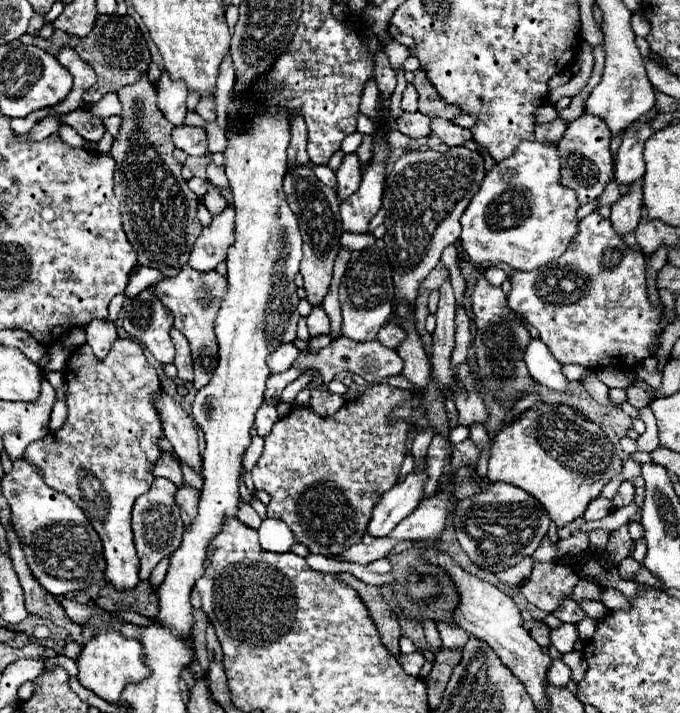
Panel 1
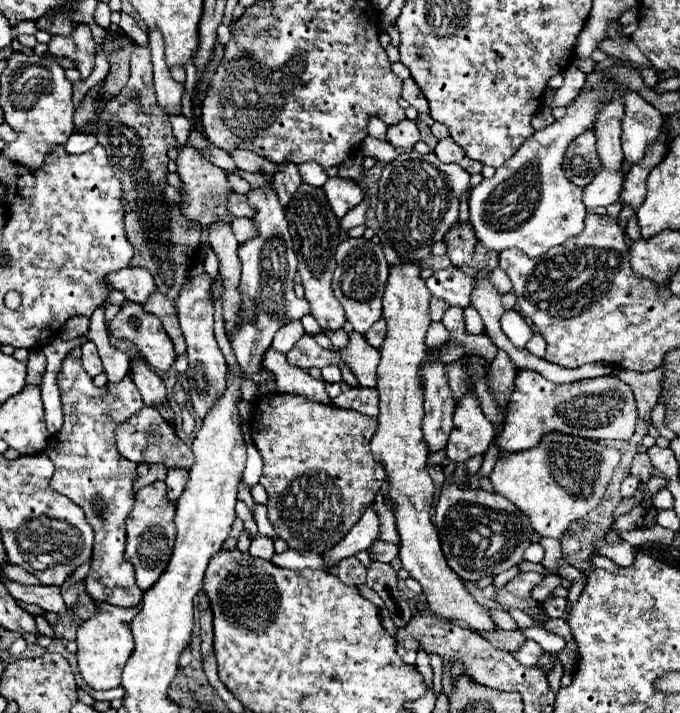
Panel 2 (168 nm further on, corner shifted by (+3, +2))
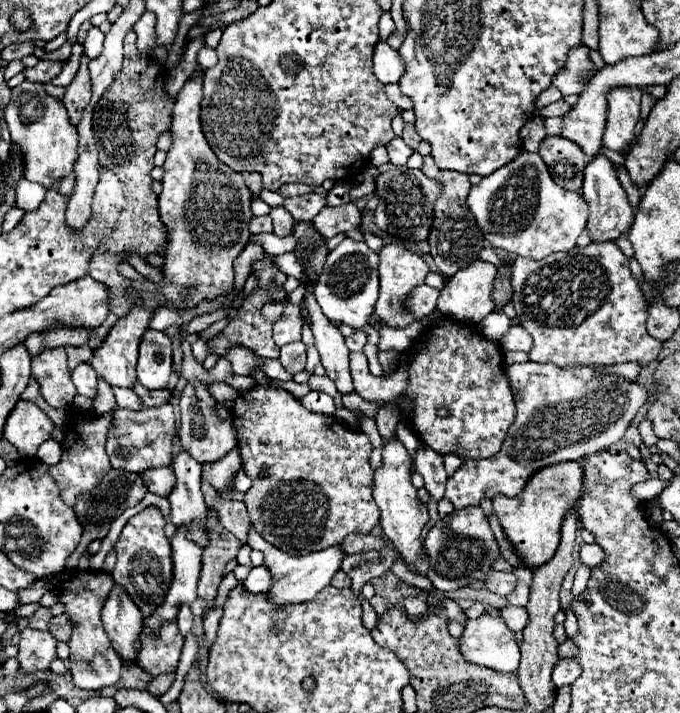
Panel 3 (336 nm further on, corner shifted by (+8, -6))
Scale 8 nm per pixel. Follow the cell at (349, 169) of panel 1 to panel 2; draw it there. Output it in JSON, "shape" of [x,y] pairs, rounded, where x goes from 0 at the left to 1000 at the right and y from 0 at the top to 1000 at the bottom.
{"shape":[[[484,250],[475,261],[481,283],[487,289],[487,295],[493,297],[496,306],[504,306],[513,295],[519,295],[525,286],[534,283],[534,269],[531,264],[507,250]]]}

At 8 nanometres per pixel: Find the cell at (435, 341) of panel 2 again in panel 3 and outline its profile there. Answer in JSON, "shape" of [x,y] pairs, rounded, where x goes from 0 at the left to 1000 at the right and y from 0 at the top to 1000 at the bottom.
{"shape":[[[515,494],[515,519],[521,533],[521,547],[535,561],[579,561],[600,539],[600,513],[588,513],[579,527],[550,527],[541,516],[541,505],[532,494]]]}

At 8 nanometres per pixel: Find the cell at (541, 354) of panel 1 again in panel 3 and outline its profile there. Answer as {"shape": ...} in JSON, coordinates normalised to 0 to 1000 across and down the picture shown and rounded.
{"shape":[[[724,438],[703,454],[703,463],[706,468],[712,468],[712,474],[721,474],[724,480],[735,482],[750,457],[750,446],[741,438]]]}

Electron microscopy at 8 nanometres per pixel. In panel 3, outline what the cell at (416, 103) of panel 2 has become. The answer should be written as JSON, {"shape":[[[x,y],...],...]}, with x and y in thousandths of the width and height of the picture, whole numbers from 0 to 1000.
{"shape":[[[571,118],[568,121],[568,132],[571,132],[571,137],[588,151],[588,154],[597,154],[597,151],[606,151],[606,143],[603,143],[603,137],[597,137],[591,129],[588,129],[588,123],[585,123],[585,118]]]}

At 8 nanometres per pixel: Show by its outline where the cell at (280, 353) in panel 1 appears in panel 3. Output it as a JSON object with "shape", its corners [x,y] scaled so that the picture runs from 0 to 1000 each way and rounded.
{"shape":[[[424,424],[421,429],[421,440],[415,446],[415,452],[406,452],[403,454],[403,480],[409,485],[418,485],[418,482],[426,482],[426,480],[438,480],[444,471],[441,471],[441,460],[444,460],[444,452],[441,452],[441,429]]]}

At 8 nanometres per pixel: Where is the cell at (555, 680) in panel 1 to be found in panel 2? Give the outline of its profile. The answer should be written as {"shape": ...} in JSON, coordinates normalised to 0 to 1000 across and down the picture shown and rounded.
{"shape":[[[772,898],[772,903],[754,920],[772,934],[790,934],[793,917],[799,917],[796,906],[790,906],[790,900],[784,900],[784,898]]]}

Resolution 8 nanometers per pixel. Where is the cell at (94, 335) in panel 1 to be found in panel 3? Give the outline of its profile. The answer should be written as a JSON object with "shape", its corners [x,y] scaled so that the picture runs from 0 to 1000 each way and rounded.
{"shape":[[[118,508],[109,519],[106,519],[106,536],[115,547],[115,553],[138,558],[141,555],[141,522],[129,508]]]}

